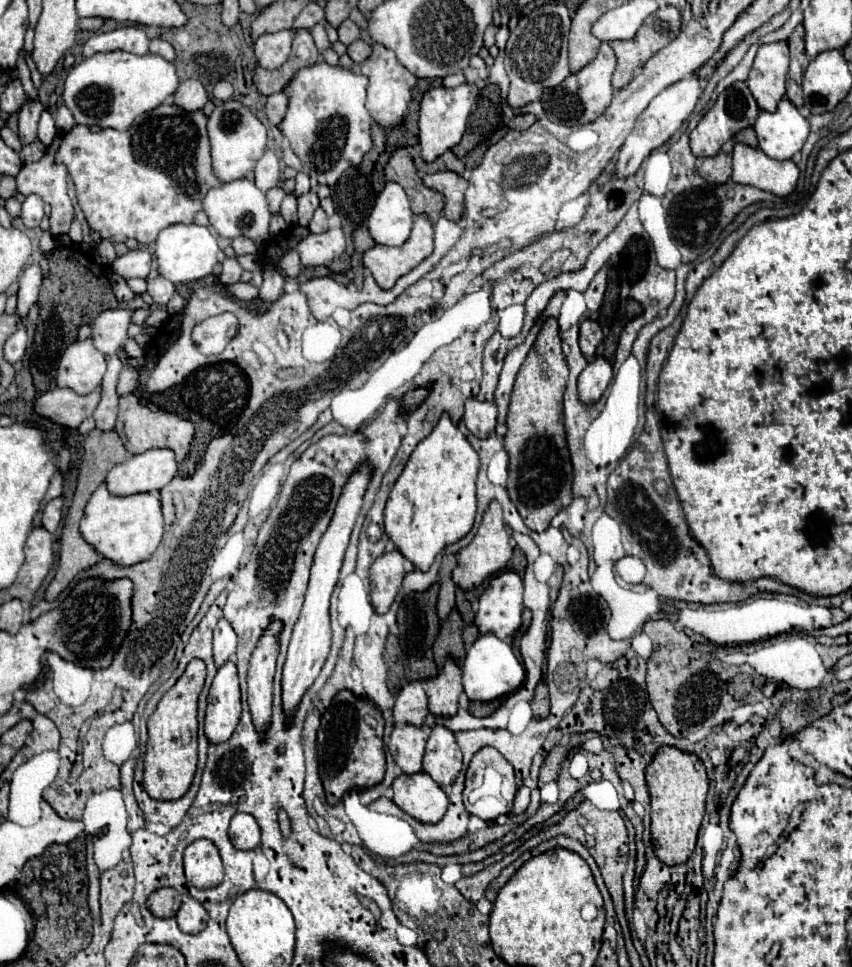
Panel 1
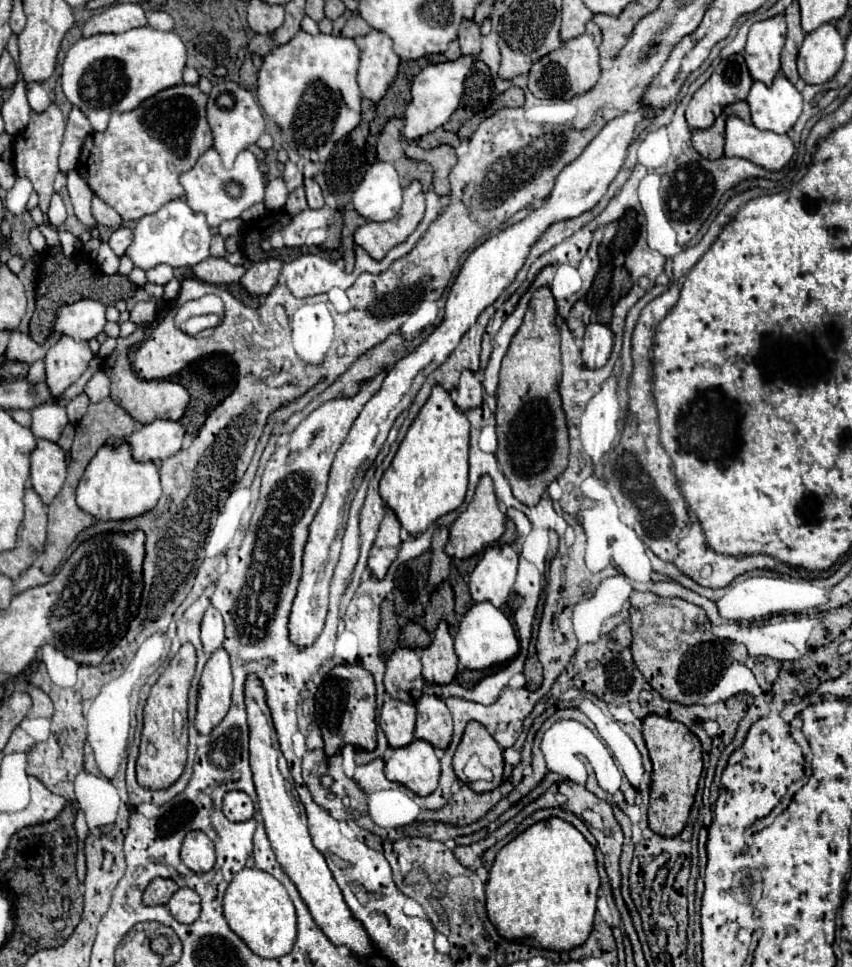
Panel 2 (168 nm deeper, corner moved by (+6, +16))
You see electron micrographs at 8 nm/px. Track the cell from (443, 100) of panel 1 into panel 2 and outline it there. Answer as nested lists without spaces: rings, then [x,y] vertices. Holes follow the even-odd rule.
[[[461,56],[455,62],[443,62],[443,64],[429,64],[425,66],[411,84],[411,102],[405,106],[405,128],[403,136],[407,140],[417,140],[435,128],[443,126],[449,116],[459,106],[459,100],[463,96],[463,82],[469,74],[473,64],[471,56]]]

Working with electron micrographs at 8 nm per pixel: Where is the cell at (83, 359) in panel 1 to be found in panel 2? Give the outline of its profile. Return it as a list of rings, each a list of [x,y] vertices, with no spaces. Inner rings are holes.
[[[61,336],[45,356],[45,384],[51,396],[63,394],[87,368],[93,352],[87,342],[77,342],[69,336]]]

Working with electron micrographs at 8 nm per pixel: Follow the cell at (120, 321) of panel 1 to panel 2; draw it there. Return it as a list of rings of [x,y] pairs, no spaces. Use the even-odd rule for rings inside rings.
[[[79,300],[57,310],[53,332],[71,336],[73,340],[91,340],[103,332],[105,306],[95,300]]]

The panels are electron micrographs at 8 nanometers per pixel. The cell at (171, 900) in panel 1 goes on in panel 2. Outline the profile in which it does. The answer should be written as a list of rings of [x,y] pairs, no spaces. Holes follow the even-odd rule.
[[[155,878],[155,880],[147,886],[147,890],[145,890],[145,894],[143,894],[143,904],[145,904],[145,906],[167,904],[169,898],[177,892],[177,888],[179,888],[179,886],[177,886],[173,880],[169,880],[169,878]]]

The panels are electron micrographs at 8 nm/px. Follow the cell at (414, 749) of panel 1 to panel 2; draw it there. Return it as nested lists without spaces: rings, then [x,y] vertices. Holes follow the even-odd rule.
[[[387,696],[383,708],[381,708],[381,718],[379,724],[391,744],[391,748],[401,748],[413,742],[413,732],[415,732],[415,706],[409,702],[393,700]]]

